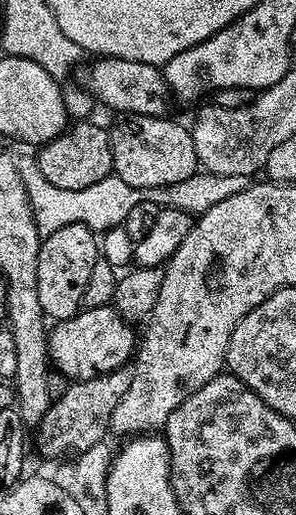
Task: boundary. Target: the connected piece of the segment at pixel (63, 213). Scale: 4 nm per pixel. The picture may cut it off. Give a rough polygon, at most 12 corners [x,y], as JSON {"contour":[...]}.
{"contour":[[20,168],[42,235],[86,225],[117,230],[141,201],[201,215],[246,190],[244,175],[211,173],[141,190],[111,175],[80,191]]}

